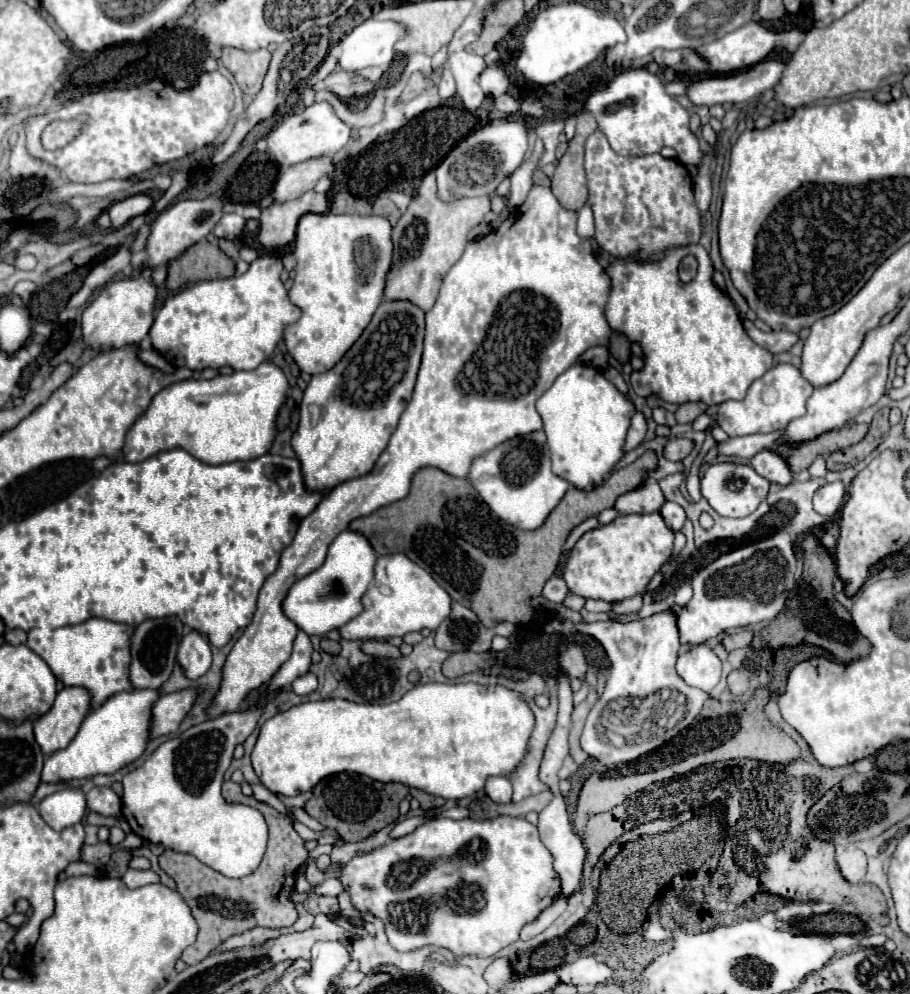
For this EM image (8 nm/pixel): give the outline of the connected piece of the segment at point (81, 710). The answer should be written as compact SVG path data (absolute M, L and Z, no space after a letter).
M84 688L60 690L50 712L34 722L34 738L40 750L48 756L66 748L74 740L88 710L90 696Z

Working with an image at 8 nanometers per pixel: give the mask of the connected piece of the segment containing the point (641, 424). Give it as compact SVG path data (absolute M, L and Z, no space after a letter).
M634 414L632 416L632 422L630 422L630 428L628 428L628 434L626 434L626 442L624 442L624 452L630 452L634 450L642 440L644 440L644 434L646 434L646 420L642 414Z

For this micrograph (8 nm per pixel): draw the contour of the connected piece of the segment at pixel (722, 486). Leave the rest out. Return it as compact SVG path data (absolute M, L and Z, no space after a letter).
M714 462L708 466L700 480L700 490L702 496L708 500L708 504L720 514L720 516L730 516L730 518L742 518L752 514L758 504L766 498L768 494L768 480L758 476L758 472L748 466L748 464L736 464L736 462Z

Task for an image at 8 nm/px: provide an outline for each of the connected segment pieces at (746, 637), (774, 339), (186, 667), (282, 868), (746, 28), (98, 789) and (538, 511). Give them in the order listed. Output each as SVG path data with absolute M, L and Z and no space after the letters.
M742 630L742 632L734 632L734 634L726 634L722 640L722 646L726 648L726 652L732 652L736 648L746 648L752 640L754 632L752 630Z
M744 320L744 324L746 324L746 330L748 330L748 336L756 344L760 344L762 348L768 348L772 354L786 352L786 350L790 350L800 340L800 336L796 332L788 332L788 330L764 332L764 330L758 330L750 320Z
M198 632L186 634L178 648L178 664L190 680L198 680L212 664L210 644Z
M228 780L222 786L224 798L230 802L240 802L254 806L256 810L262 812L266 824L268 824L268 848L262 858L262 864L252 872L250 876L244 878L226 878L220 876L218 872L212 872L212 868L200 864L194 856L188 854L178 854L172 850L164 850L158 858L160 868L176 882L178 894L182 894L184 902L190 906L192 916L198 924L198 936L192 946L188 946L182 952L182 960L186 964L198 964L204 960L220 942L234 934L244 934L252 928L288 928L296 922L298 912L296 904L292 902L294 894L294 882L296 882L296 870L300 864L308 860L308 850L304 848L304 840L296 834L294 830L294 816L280 814L276 808L258 802L254 796L244 796L240 790L240 784Z
M748 22L744 26L740 26L738 30L726 34L720 40L714 40L706 46L700 46L698 52L708 60L710 64L710 72L734 72L734 70L744 70L750 68L762 60L766 60L776 48L784 48L788 52L794 52L800 44L800 40L804 38L804 32L798 28L792 30L774 30L774 28L766 28L762 22Z
M92 786L92 788L88 788L86 798L88 798L88 808L92 812L98 812L102 816L116 816L116 814L120 814L122 802L114 794L114 790L108 788L108 786Z
M544 430L512 438L476 458L468 472L468 480L500 520L524 530L538 528L570 488L570 484L550 468L550 450Z

